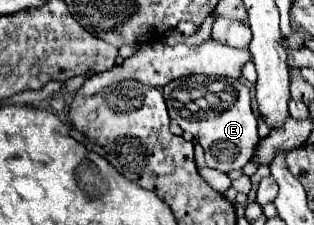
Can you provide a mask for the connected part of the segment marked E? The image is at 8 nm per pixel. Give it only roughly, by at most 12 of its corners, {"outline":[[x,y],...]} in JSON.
{"outline":[[192,75],[162,93],[208,167],[250,163],[260,137],[242,81]]}

